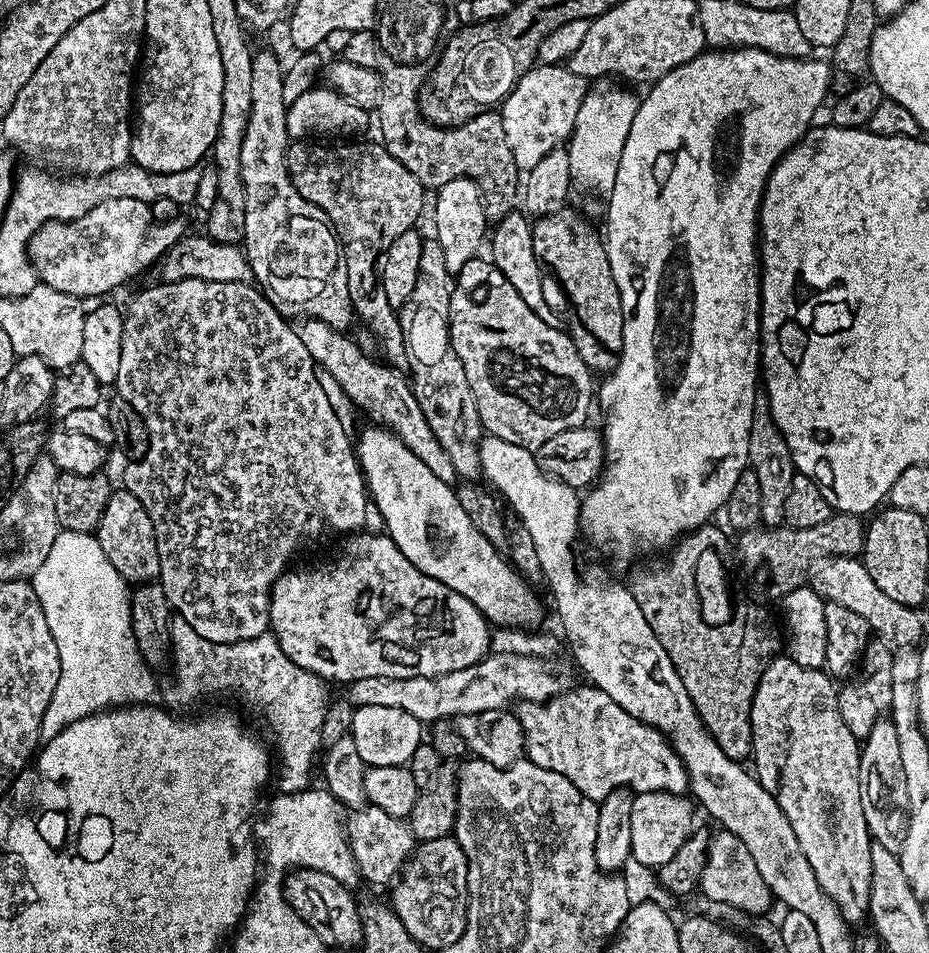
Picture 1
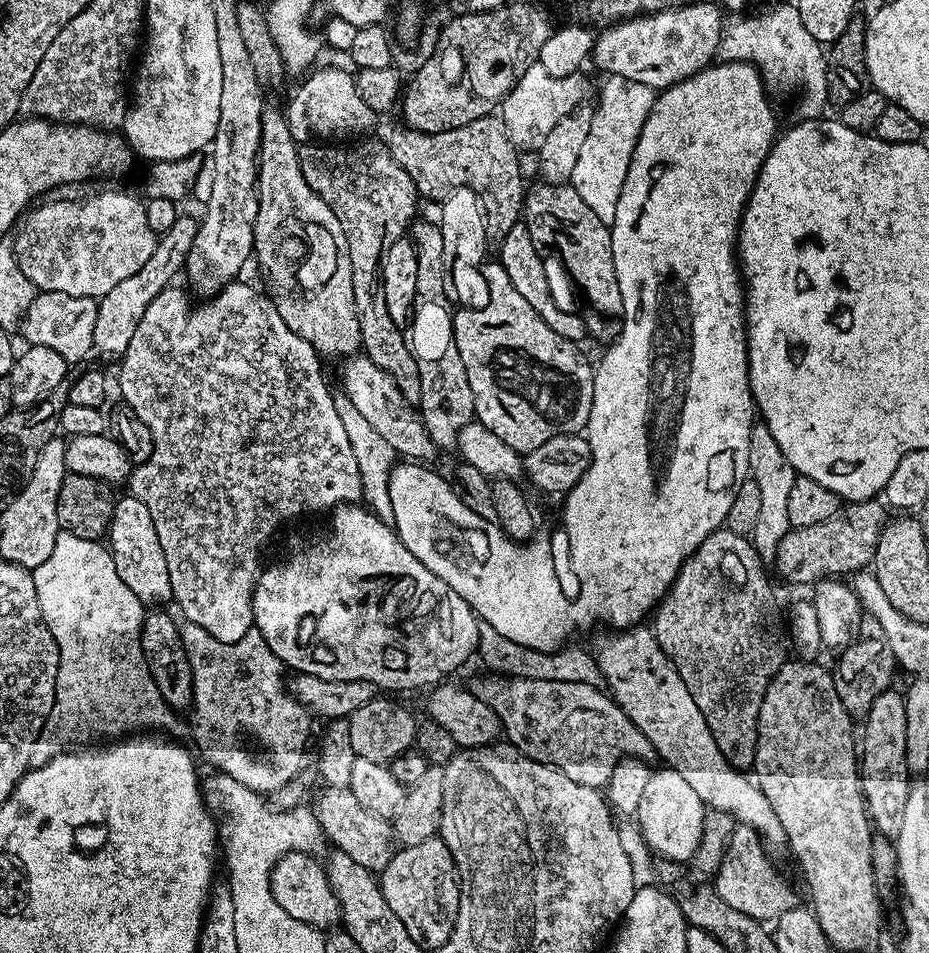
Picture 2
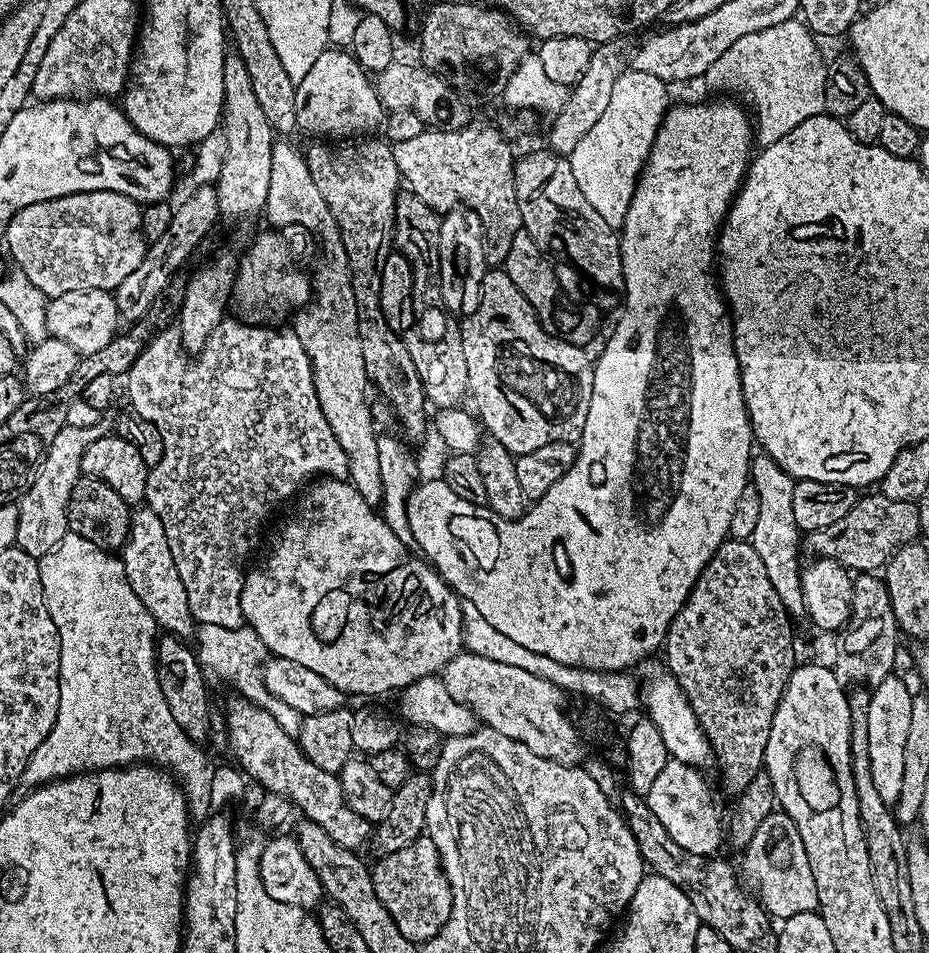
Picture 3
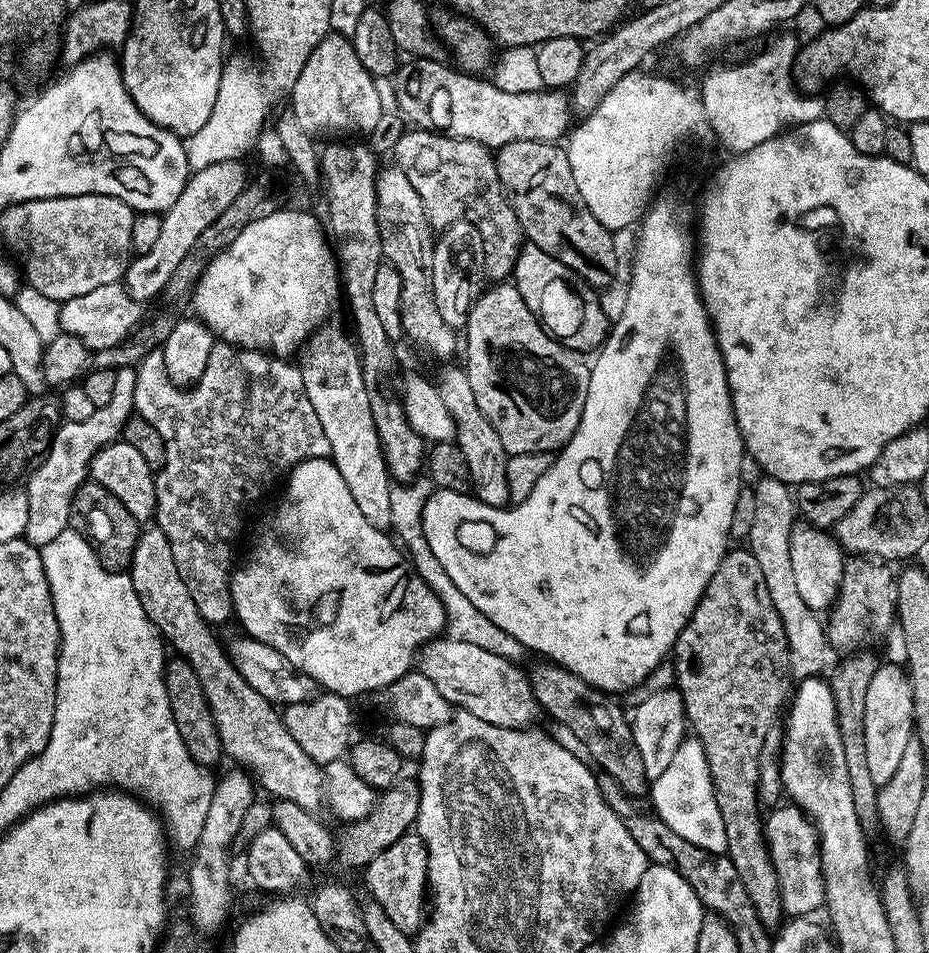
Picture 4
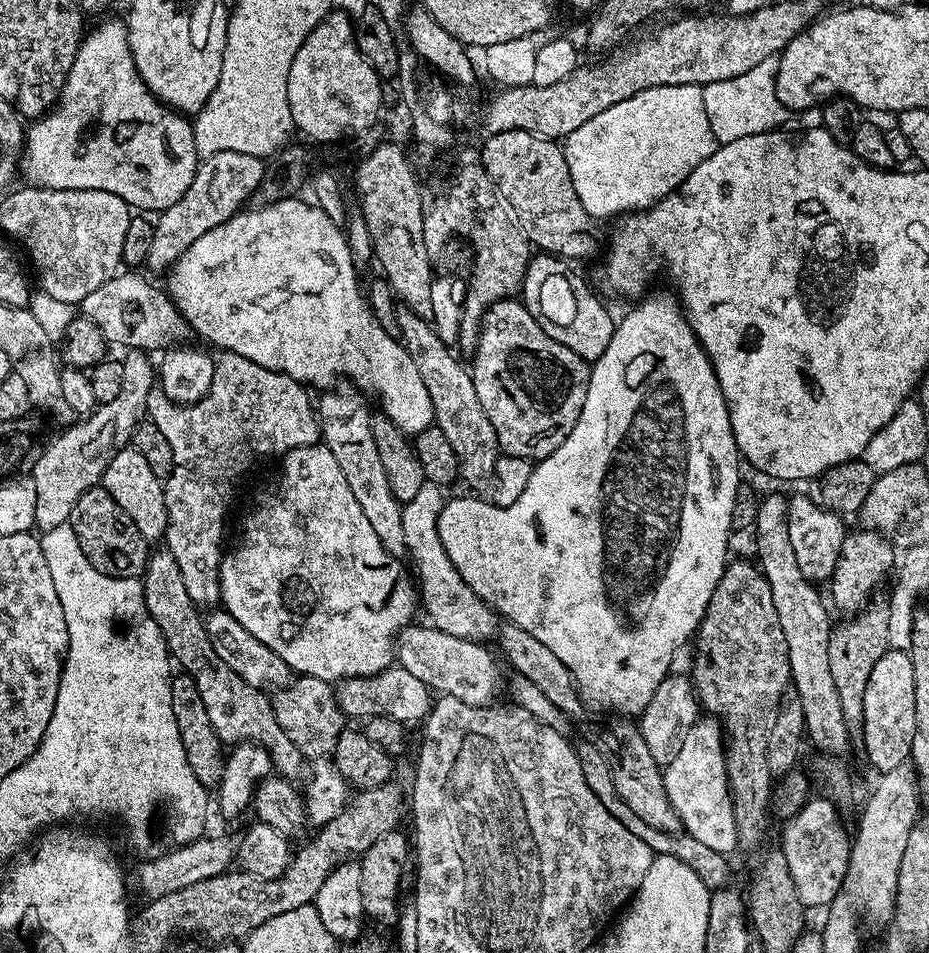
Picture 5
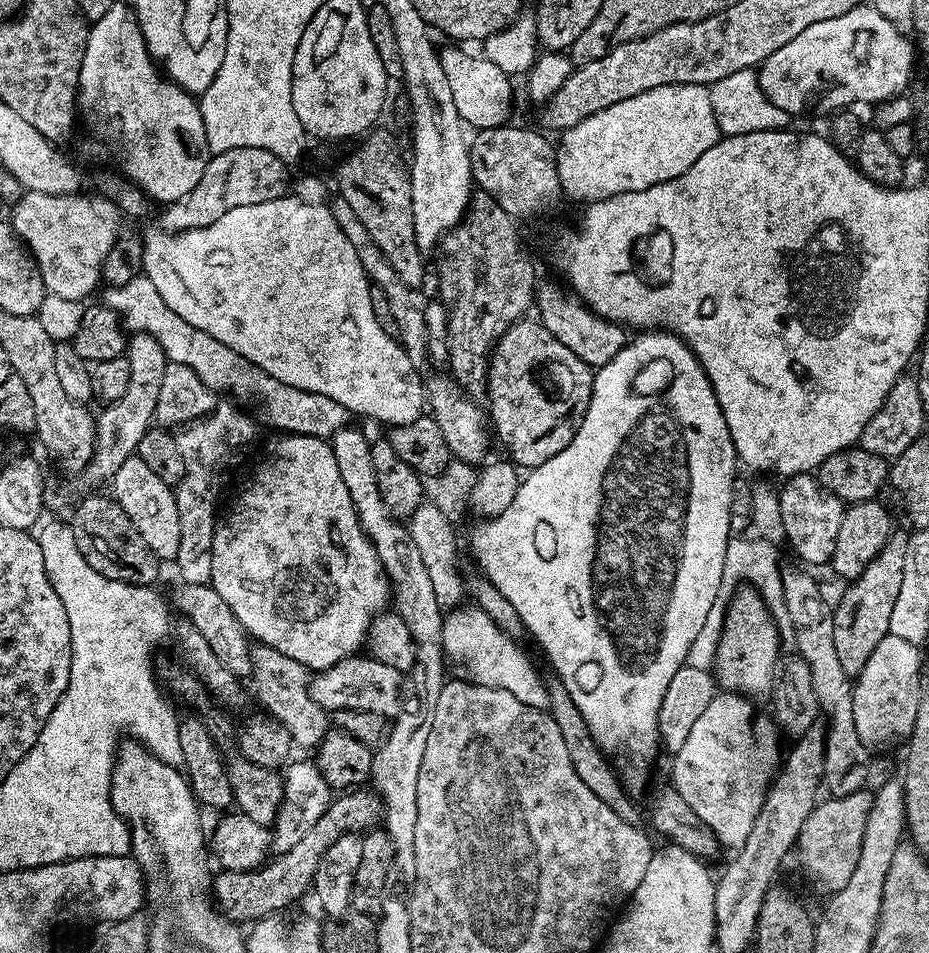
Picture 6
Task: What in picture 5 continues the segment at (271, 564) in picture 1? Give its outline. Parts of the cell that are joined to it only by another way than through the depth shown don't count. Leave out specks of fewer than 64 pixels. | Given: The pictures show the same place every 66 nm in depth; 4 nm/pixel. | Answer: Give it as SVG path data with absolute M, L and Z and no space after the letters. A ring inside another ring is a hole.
M221 351L215 357L214 363L216 369L214 376L210 382L210 390L196 404L175 404L170 398L166 398L166 394L159 390L153 390L148 395L147 419L156 423L158 430L162 430L162 434L166 434L166 442L170 442L170 450L174 450L174 466L172 473L163 481L164 497L166 498L166 514L168 515L168 525L164 531L162 540L166 545L166 551L174 554L174 562L178 562L178 570L182 570L182 582L186 582L186 594L190 594L190 598L197 606L205 606L204 604L212 604L208 606L216 606L221 603L220 598L220 560L226 551L226 543L224 544L224 519L228 516L228 503L232 500L232 491L236 488L236 483L243 478L248 472L248 467L255 460L260 460L263 456L283 457L285 452L301 448L307 444L315 444L321 439L322 424L318 419L317 413L314 411L314 404L308 401L309 389L301 384L299 380L290 378L281 372L274 370L266 370L262 366L258 366L254 362L250 362L246 358L242 358L233 352Z

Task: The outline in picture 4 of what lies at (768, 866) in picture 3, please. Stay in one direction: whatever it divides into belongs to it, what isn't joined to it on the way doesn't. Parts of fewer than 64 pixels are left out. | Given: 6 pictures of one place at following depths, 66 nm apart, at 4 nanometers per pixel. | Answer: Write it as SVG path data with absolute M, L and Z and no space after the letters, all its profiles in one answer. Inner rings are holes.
M795 806L773 807L764 820L764 843L772 859L774 870L778 874L780 901L785 913L792 918L808 918L816 907L824 904L824 875L820 869L820 841L816 835L816 826Z

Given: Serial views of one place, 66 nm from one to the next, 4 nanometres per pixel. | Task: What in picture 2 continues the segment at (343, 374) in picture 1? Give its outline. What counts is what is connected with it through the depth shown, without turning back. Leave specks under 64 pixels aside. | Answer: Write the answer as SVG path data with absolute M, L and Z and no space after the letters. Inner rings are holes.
M363 354L349 357L343 364L345 366L342 391L347 394L363 418L370 423L370 427L392 445L397 455L412 462L432 462L428 460L435 458L438 446L426 432L423 419L417 414L413 405L406 402L405 396L398 390L398 386L395 386L394 380Z

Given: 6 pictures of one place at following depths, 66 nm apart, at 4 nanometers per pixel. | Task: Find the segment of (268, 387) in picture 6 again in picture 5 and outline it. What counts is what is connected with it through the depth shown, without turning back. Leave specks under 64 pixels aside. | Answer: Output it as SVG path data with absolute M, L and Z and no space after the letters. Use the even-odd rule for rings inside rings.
M124 270L102 282L102 286L79 303L79 311L102 330L105 340L112 346L125 344L123 347L128 350L167 350L183 345L187 341L184 339L190 336L188 321L163 287L155 288L140 274L136 270Z

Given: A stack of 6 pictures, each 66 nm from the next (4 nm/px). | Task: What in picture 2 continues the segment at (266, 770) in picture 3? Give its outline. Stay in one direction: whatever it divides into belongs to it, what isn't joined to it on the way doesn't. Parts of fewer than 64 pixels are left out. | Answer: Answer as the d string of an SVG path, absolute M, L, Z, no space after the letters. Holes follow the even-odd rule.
M347 786L340 788L324 788L321 787L314 796L314 811L318 822L322 826L327 843L333 849L342 854L349 855L352 860L371 870L372 873L378 874L384 870L389 864L389 858L392 857L394 851L393 827L389 821L382 819L376 814L371 814L364 806L359 805L352 791Z

